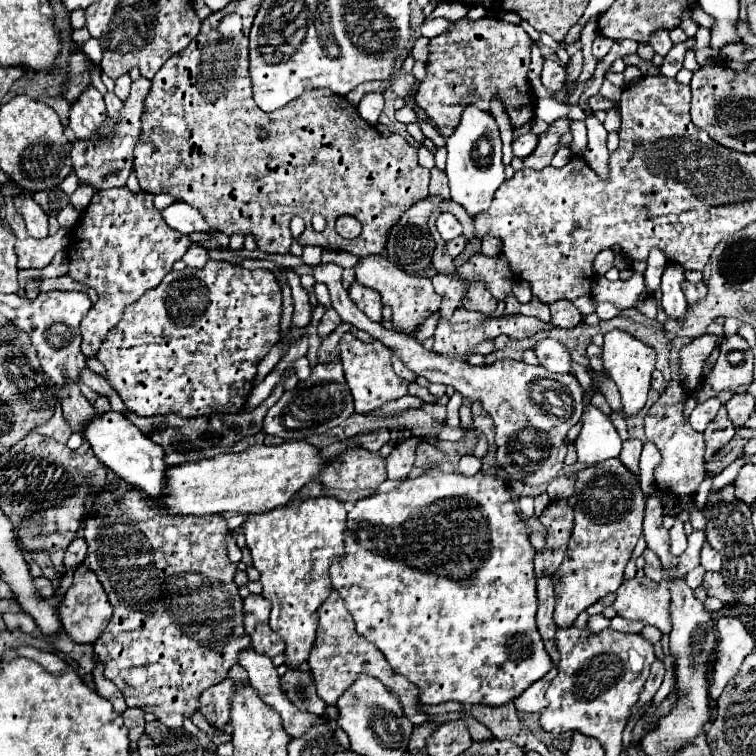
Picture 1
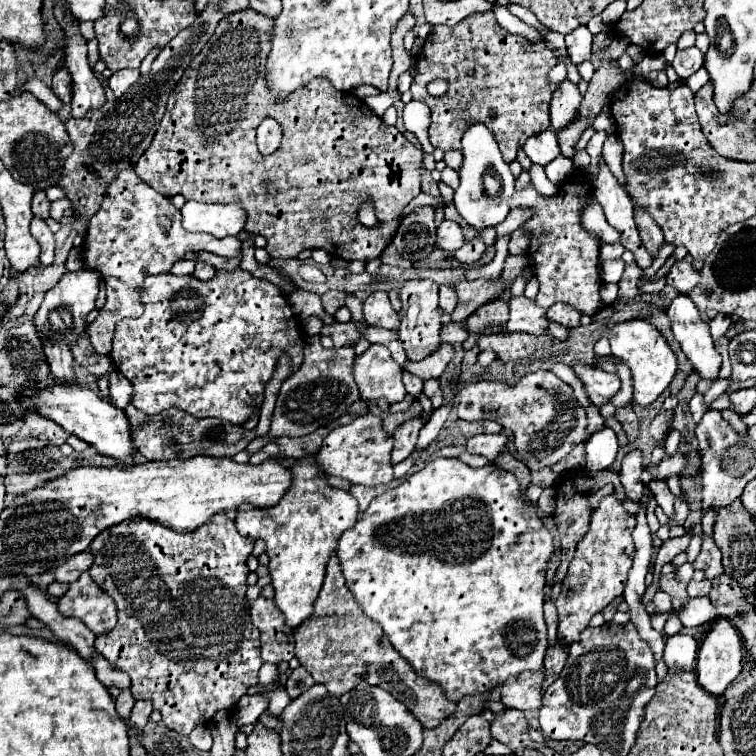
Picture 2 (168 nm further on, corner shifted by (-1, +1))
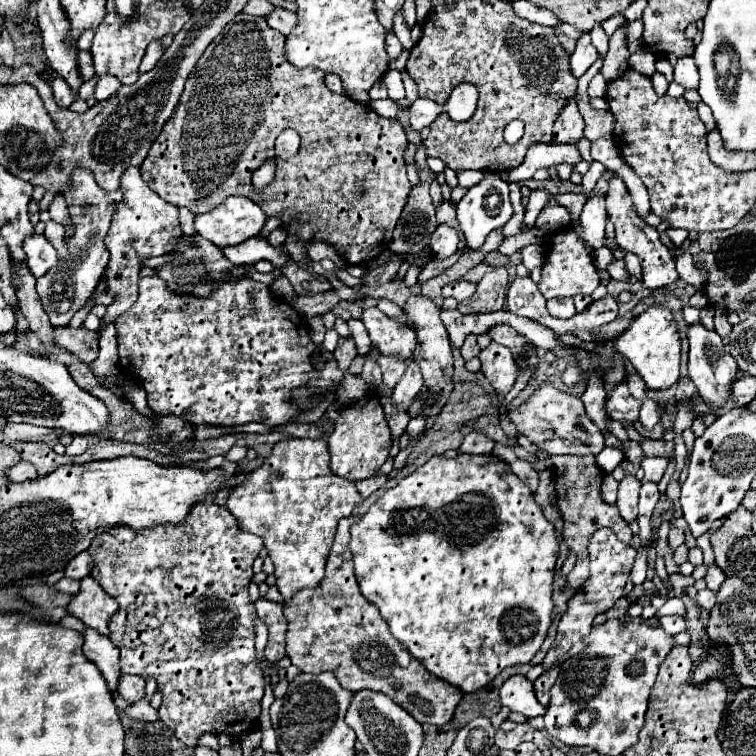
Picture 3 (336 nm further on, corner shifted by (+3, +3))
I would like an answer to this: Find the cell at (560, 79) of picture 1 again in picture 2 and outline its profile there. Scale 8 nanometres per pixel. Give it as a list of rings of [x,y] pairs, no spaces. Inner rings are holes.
[[[569,79],[561,81],[551,99],[551,127],[559,131],[559,127],[567,125],[575,117],[579,103],[581,103],[581,93],[577,85],[571,83]]]

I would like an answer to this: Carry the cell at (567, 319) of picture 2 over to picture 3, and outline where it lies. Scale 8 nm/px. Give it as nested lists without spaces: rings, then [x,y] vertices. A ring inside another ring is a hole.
[[[549,299],[547,309],[557,319],[571,319],[577,313],[573,299]]]

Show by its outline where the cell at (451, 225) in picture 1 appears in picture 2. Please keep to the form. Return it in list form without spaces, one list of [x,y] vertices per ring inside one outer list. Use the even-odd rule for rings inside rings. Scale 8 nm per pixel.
[[[443,219],[443,223],[437,229],[437,247],[447,249],[447,251],[455,251],[465,243],[463,239],[463,229],[461,225]]]

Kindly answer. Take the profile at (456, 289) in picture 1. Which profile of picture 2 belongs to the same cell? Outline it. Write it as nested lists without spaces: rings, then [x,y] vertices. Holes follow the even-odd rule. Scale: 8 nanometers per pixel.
[[[463,279],[453,287],[457,293],[457,307],[451,313],[451,321],[455,323],[467,319],[467,315],[471,315],[477,307],[481,307],[489,299],[495,299],[503,293],[503,283],[499,279],[497,281],[485,281],[485,279],[465,281]]]

